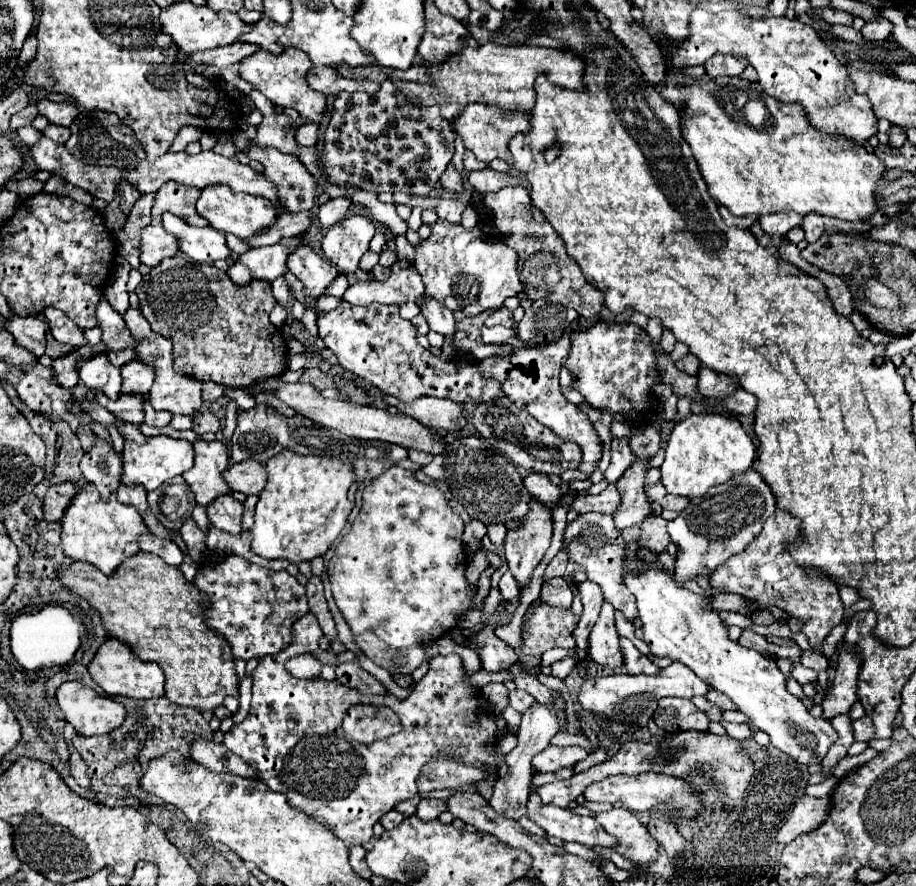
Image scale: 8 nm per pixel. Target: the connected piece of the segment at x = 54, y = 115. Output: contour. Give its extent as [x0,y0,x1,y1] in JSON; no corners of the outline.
[36,98,78,126]

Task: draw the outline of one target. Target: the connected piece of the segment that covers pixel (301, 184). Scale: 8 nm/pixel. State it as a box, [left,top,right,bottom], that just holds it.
[246,142,316,212]

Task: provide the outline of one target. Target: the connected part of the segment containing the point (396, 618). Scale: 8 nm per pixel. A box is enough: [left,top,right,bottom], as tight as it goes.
[328,466,476,648]

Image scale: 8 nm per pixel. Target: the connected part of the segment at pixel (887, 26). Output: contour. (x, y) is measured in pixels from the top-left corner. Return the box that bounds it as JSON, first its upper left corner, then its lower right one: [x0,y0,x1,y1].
[860,18,892,42]

